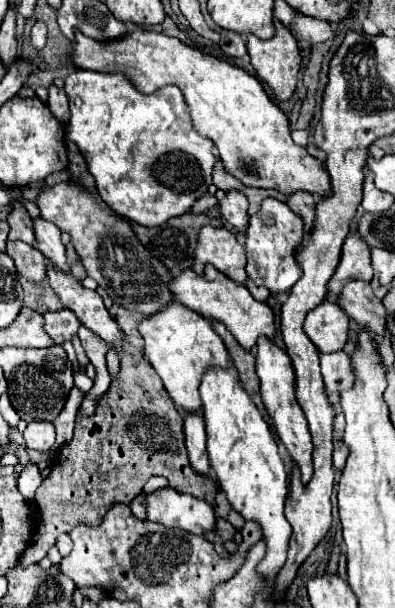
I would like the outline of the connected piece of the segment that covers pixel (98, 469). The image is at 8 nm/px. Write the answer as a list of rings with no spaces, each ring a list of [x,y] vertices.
[[[125,345],[119,377],[111,381],[109,391],[99,399],[93,417],[77,415],[71,443],[57,453],[49,477],[45,477],[37,489],[35,499],[41,507],[43,527],[39,527],[33,543],[25,549],[19,565],[29,567],[39,563],[47,555],[47,549],[55,545],[55,539],[73,529],[73,525],[97,525],[113,503],[131,503],[131,499],[143,491],[151,475],[161,475],[169,481],[171,489],[213,505],[217,483],[189,465],[181,423],[181,413],[151,363],[143,357],[143,351]]]

